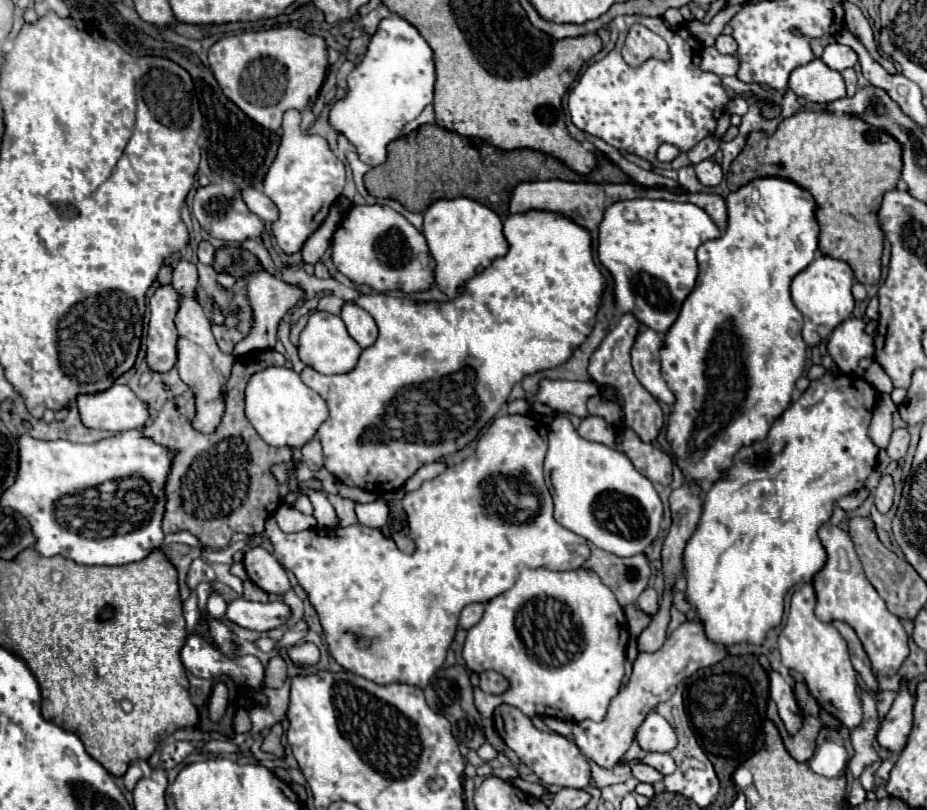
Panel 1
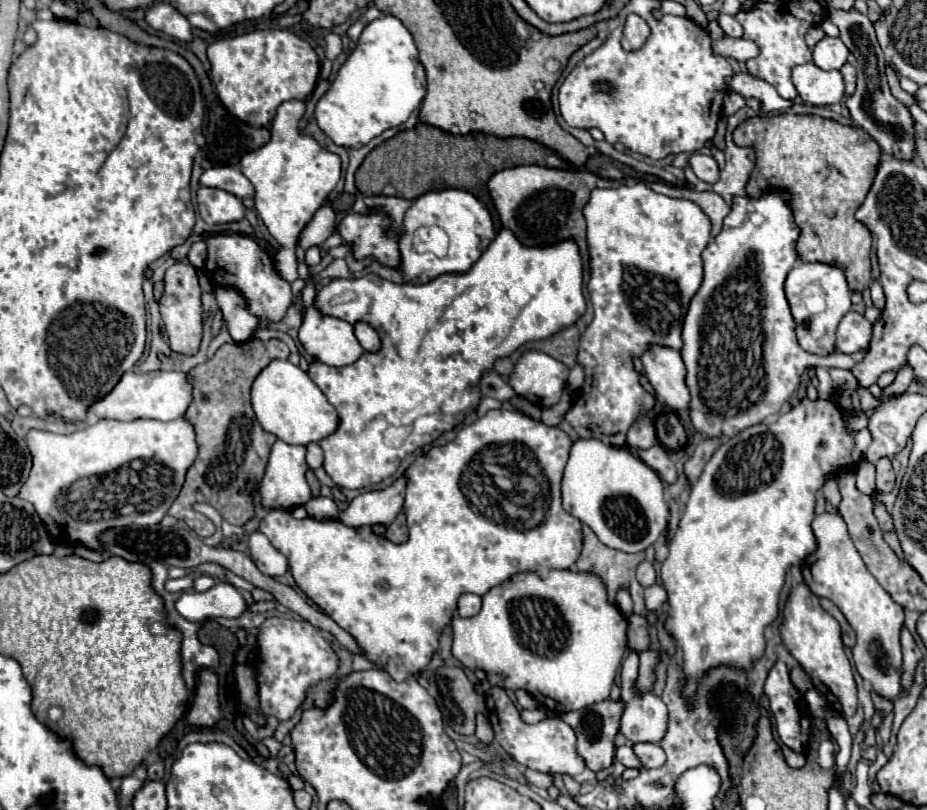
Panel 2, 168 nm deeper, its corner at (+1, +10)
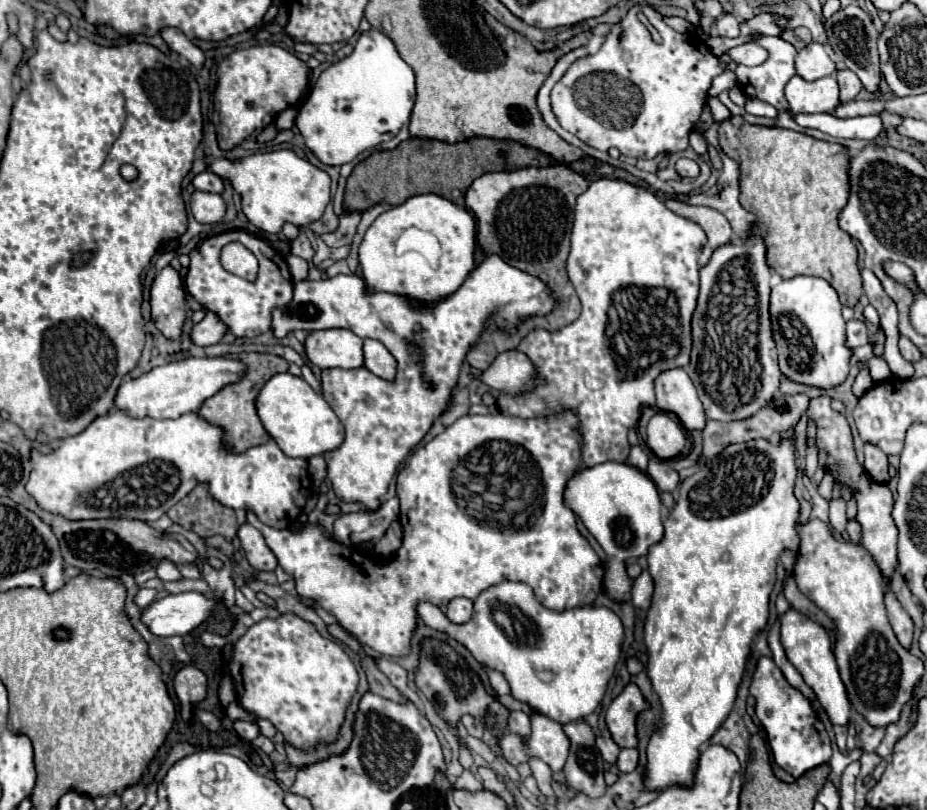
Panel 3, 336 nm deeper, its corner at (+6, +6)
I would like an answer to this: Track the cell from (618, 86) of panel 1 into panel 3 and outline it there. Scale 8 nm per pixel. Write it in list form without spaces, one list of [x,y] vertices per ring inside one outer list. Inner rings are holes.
[[[633,5],[629,13],[611,27],[605,43],[595,55],[577,59],[561,81],[551,91],[553,115],[563,129],[577,135],[583,143],[607,151],[617,147],[621,155],[637,159],[653,159],[661,153],[681,153],[689,147],[689,135],[697,127],[703,107],[707,103],[707,93],[717,75],[723,73],[719,59],[707,49],[707,45],[693,33],[679,33],[671,29],[659,11],[649,5]],[[643,11],[649,21],[661,21],[663,43],[655,43],[647,27],[637,19],[637,13]]]

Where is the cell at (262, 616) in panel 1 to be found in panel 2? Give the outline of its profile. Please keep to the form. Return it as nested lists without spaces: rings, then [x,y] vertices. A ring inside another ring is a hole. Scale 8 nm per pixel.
[[[220,581],[204,593],[182,593],[174,607],[186,621],[204,621],[210,617],[240,617],[246,609],[246,601],[236,587]]]

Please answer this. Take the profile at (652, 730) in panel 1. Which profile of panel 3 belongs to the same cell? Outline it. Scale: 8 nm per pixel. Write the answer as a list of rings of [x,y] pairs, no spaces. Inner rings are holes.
[[[627,683],[611,701],[605,711],[605,723],[619,747],[637,747],[637,715],[647,709],[649,703],[635,683]]]

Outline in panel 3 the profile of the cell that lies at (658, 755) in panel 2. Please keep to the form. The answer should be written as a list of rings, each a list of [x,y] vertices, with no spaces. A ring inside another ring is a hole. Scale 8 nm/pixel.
[[[621,749],[621,755],[617,759],[617,767],[623,773],[631,773],[635,771],[639,765],[639,751],[637,749]]]

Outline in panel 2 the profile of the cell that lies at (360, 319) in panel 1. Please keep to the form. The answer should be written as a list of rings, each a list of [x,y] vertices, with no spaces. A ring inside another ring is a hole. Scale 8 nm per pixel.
[[[356,323],[356,325],[354,325],[354,333],[356,333],[360,345],[362,345],[368,353],[376,353],[376,351],[382,347],[378,333],[376,333],[370,325],[366,325],[366,323]]]

